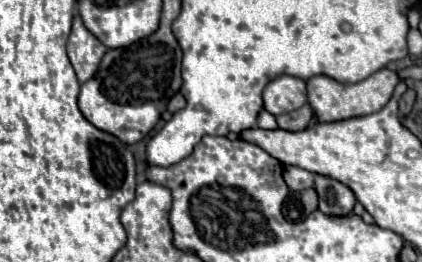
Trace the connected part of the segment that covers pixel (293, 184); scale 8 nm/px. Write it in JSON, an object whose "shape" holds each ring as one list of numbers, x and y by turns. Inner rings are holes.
{"shape":[[286,167,284,169,284,179,286,179,286,185,292,191,302,191,302,189,308,189,308,187,314,185,314,175,300,169,300,167]]}

